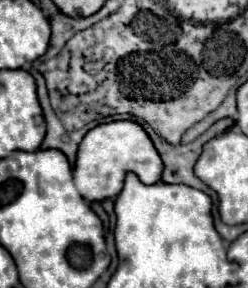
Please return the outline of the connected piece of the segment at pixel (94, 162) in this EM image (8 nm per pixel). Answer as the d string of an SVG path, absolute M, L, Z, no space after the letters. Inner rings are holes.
M117 120L99 124L85 134L79 144L73 180L83 200L101 202L121 192L127 172L135 172L143 184L155 184L161 178L161 168L161 158L157 156L157 150L153 148L153 142L149 140L147 132L137 122Z

